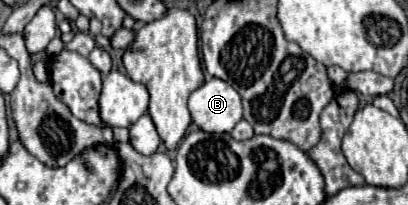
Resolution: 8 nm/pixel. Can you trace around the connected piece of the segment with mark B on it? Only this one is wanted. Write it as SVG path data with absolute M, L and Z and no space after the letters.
M208 79L190 99L192 121L206 133L228 133L242 119L242 101L236 89L222 79Z

